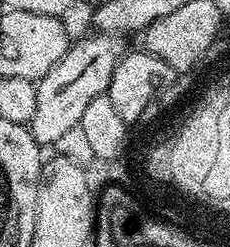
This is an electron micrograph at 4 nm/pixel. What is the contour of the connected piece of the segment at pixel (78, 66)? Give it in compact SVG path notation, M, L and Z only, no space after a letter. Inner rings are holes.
M98 32L93 35L86 36L83 40L75 39L64 54L64 58L60 58L60 62L56 62L56 66L52 66L52 70L48 70L48 74L44 74L44 78L37 81L36 114L32 114L28 127L34 136L34 141L39 146L58 144L68 130L82 123L84 109L88 106L88 102L92 102L92 98L106 95L108 82L112 82L112 70L116 70L116 62L120 62L120 58L125 56L128 51L127 45L122 45L124 40L121 36L110 36L106 32Z

